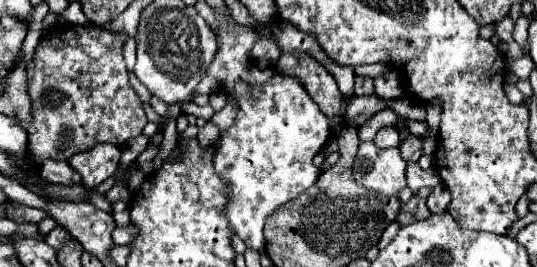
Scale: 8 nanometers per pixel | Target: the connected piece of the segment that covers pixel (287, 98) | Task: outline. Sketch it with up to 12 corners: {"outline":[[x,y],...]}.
{"outline":[[218,19],[208,67],[238,117],[214,167],[260,251],[266,217],[318,177],[330,123],[298,81],[252,65]]}

